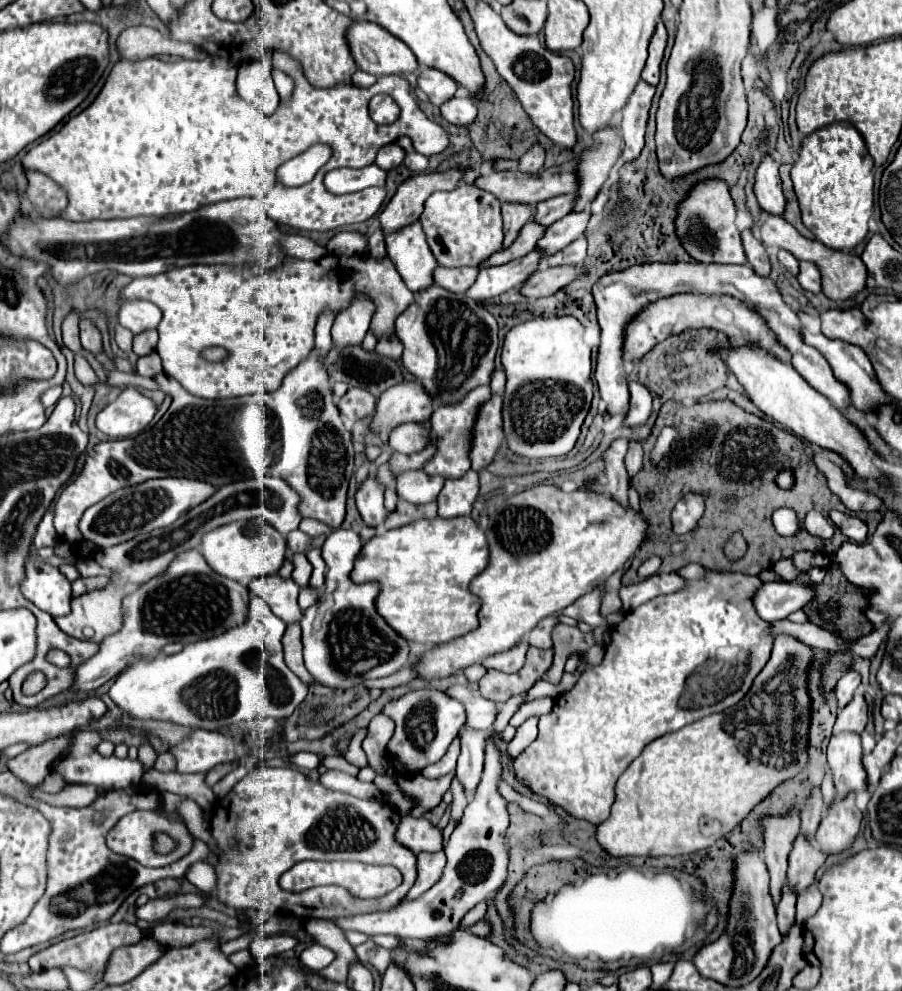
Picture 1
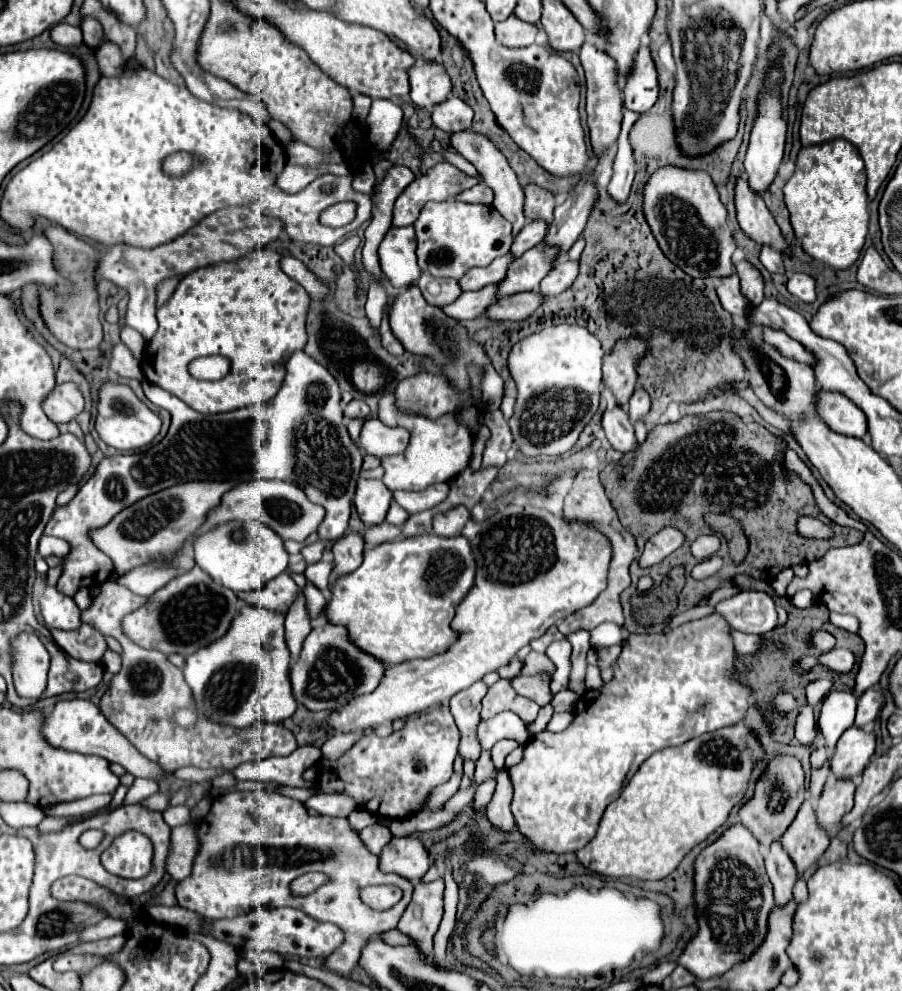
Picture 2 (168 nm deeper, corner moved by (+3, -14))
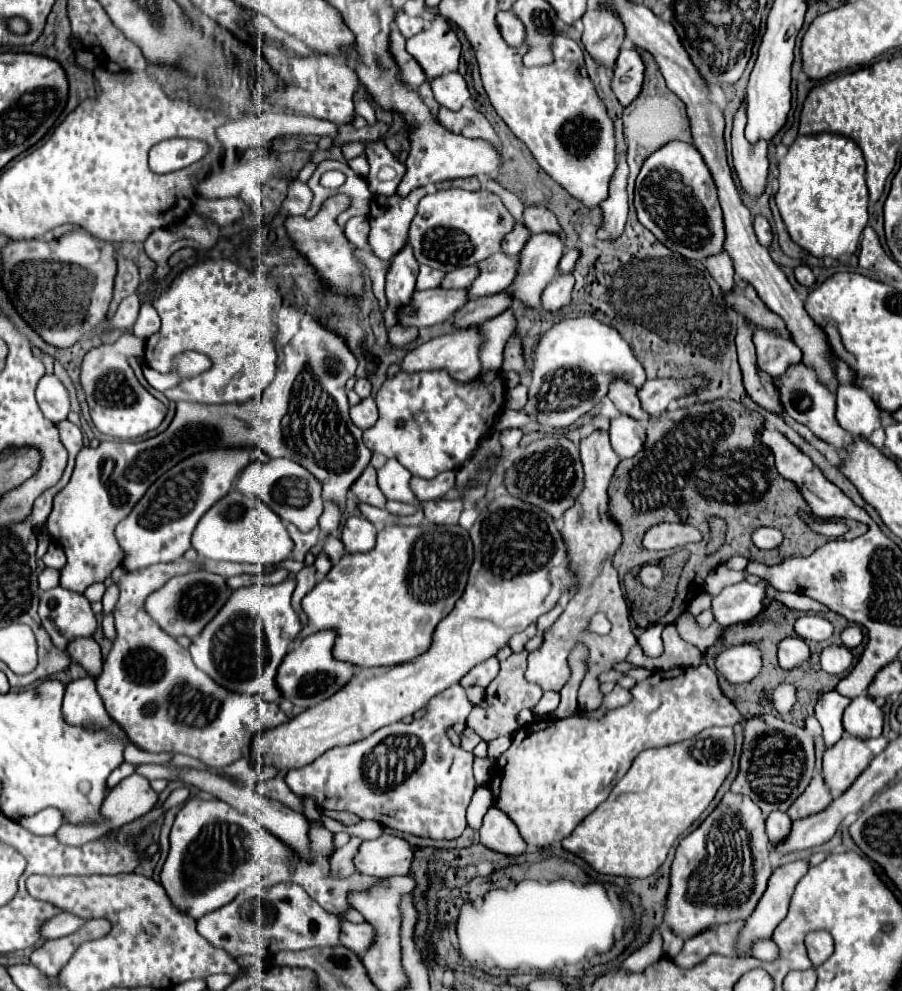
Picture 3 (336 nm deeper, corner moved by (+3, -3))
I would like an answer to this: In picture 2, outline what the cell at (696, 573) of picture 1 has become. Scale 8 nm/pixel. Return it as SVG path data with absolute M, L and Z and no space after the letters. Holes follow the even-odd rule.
M738 592L732 598L720 600L716 612L720 612L734 630L746 634L762 636L778 626L776 604L766 592Z

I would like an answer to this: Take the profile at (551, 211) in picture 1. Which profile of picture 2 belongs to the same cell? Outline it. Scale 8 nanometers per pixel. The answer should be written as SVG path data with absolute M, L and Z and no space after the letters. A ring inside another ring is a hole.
M532 220L528 222L522 232L514 238L514 244L512 244L512 254L516 258L520 258L526 250L538 246L540 242L544 242L544 236L548 232L548 224L544 224L544 220Z

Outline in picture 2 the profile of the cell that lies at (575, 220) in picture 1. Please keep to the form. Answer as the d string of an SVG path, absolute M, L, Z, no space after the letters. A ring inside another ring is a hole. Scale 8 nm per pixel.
M544 242L538 244L538 248L524 252L524 256L510 264L506 278L500 282L498 298L536 290L540 280L554 268L556 258L556 248L548 248L548 244Z

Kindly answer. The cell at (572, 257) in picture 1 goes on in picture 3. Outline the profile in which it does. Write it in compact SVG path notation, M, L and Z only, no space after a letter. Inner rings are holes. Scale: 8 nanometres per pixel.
M556 275L556 279L544 289L542 293L542 307L546 311L560 311L572 301L572 285L574 277L572 275Z

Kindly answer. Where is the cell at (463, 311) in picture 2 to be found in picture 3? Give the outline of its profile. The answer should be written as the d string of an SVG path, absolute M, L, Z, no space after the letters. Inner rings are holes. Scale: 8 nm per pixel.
M428 289L428 291L416 291L410 301L412 315L402 317L398 313L398 325L402 327L430 327L436 323L448 321L456 309L460 309L468 301L466 289Z

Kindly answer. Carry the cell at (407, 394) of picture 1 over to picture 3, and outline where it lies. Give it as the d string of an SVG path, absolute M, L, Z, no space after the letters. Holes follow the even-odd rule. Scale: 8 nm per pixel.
M478 327L458 329L454 333L430 339L428 343L422 343L416 349L412 349L410 353L406 353L406 357L402 361L402 369L408 371L408 373L428 371L428 369L446 369L458 381L472 381L472 379L478 377L478 373L482 369L482 365L480 365L480 347L482 347L482 343L484 343L484 337L482 337Z

